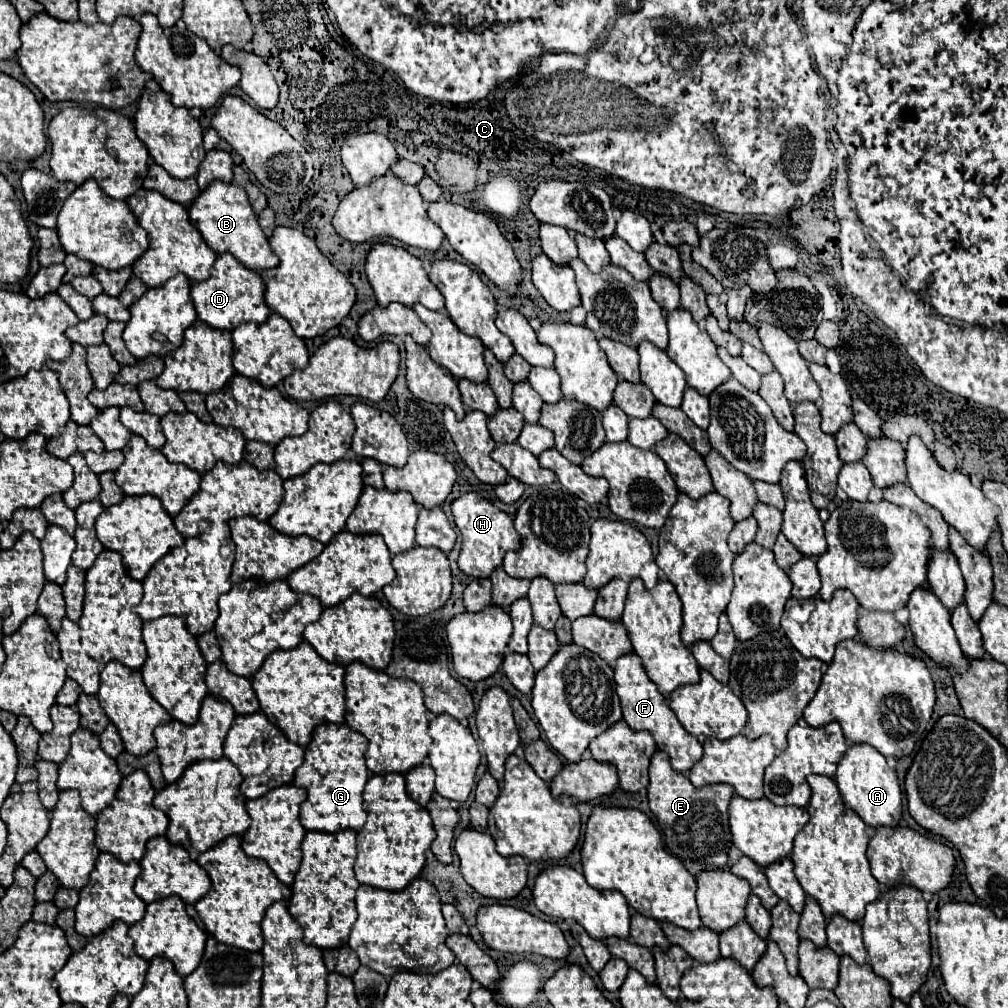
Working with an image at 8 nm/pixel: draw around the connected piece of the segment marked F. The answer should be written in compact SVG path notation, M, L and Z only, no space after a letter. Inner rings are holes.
M635 652L623 654L617 658L617 662L615 662L615 684L617 684L617 696L621 700L623 720L633 730L649 730L655 738L657 748L665 750L669 754L671 766L677 772L683 772L683 774L689 772L691 766L701 758L703 746L695 736L685 732L685 728L681 726L681 722L673 714L673 710L669 708L665 696L657 690L657 684L653 684L653 680L649 680L649 676L645 674L643 660Z

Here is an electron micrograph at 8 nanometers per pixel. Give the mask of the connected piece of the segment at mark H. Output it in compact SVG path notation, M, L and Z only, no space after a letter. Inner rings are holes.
M465 492L457 500L453 500L451 512L453 512L453 520L455 520L457 528L461 530L461 538L463 538L457 564L467 576L485 578L503 564L507 550L519 550L521 538L513 526L511 516L505 514L503 510L499 510L489 500L477 496L475 492Z

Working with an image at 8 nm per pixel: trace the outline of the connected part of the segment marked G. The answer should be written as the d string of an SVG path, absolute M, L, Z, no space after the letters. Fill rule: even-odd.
M321 724L313 730L313 738L309 746L305 748L305 762L295 770L295 786L301 786L307 790L307 800L301 804L299 820L305 830L317 830L317 832L339 832L345 828L361 830L361 826L367 820L367 814L363 810L363 788L369 778L369 770L365 766L365 750L367 750L367 738L351 730L347 724Z

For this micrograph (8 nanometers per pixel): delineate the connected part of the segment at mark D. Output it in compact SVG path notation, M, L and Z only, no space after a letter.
M229 252L217 254L217 260L211 268L211 276L203 282L191 284L191 298L197 310L197 316L207 322L209 326L217 326L223 330L235 330L243 322L261 324L269 318L271 310L263 300L265 284L261 276L237 262Z

